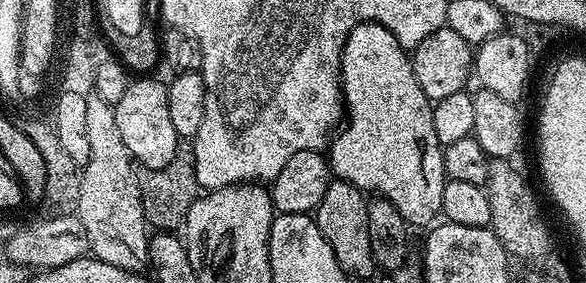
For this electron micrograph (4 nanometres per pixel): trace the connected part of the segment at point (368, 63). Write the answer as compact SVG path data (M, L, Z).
M361 22L351 28L341 53L341 97L343 125L334 133L327 147L332 177L350 182L362 192L385 198L399 210L410 227L428 227L434 221L432 218L441 214L443 188L447 181L441 155L443 147L439 136L435 136L433 103L423 88L419 88L419 80L415 80L410 55L390 30L383 28L383 24Z

